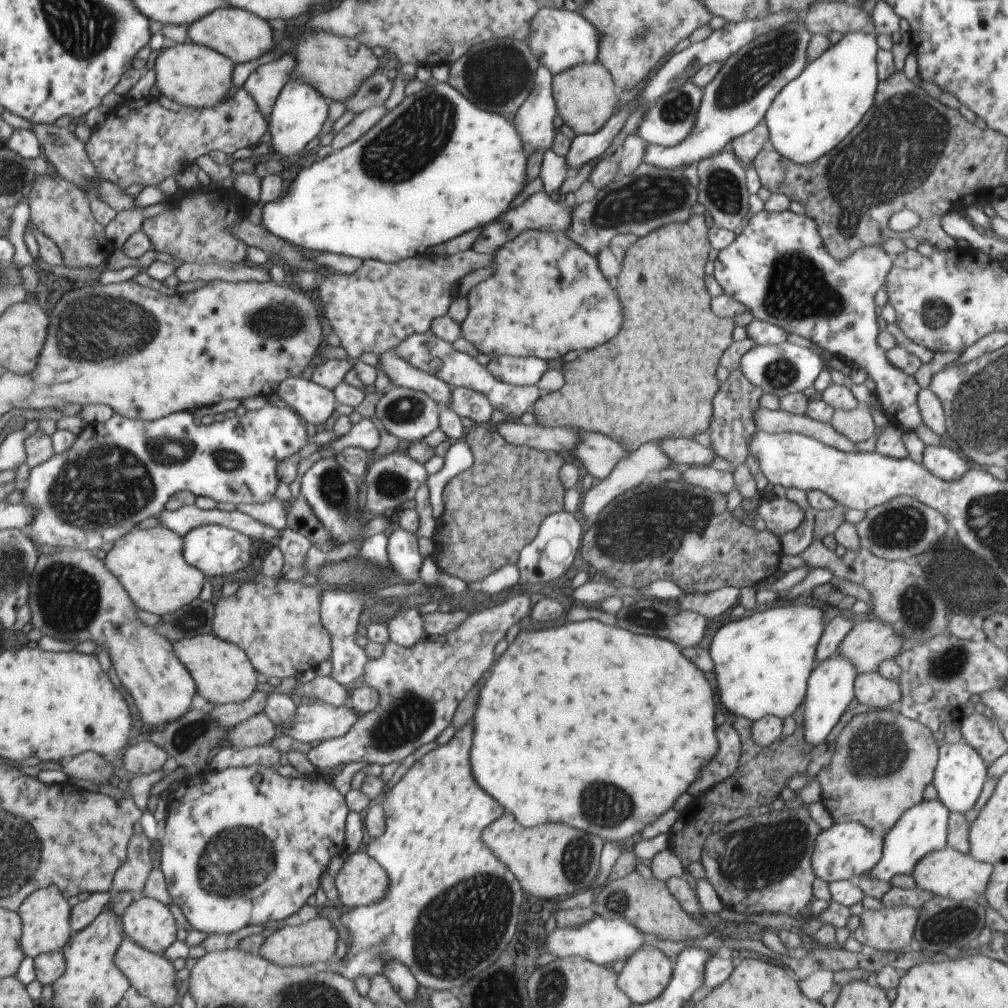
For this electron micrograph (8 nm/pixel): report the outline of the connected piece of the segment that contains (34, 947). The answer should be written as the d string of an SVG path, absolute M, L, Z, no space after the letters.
M48 885L48 888L41 888L28 895L19 908L18 913L23 922L20 942L26 958L36 958L43 953L60 951L62 946L69 942L71 922L68 922L68 916L70 916L70 906L60 891L56 885Z

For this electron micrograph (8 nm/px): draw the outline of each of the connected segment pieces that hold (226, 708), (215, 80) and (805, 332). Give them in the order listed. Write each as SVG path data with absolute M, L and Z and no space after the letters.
M256 690L247 701L216 705L210 714L213 722L216 721L228 731L228 728L235 727L238 723L248 720L251 716L264 712L268 697L269 694L266 691Z
M190 41L182 44L171 43L160 54L155 63L155 85L164 96L184 107L211 109L226 102L228 90L233 84L235 63L231 57L215 49Z
M790 210L754 213L748 224L732 244L723 248L714 263L714 278L726 294L751 310L754 319L766 321L784 329L788 334L808 338L815 346L832 356L843 359L853 368L866 370L874 382L880 408L888 420L903 430L914 431L922 424L917 396L921 389L913 376L894 366L887 352L879 345L878 316L874 296L885 285L885 278L892 268L893 258L877 245L863 245L845 260L834 260L824 249L817 222L806 214Z

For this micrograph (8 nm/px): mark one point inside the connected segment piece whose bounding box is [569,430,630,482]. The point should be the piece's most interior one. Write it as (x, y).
(599, 454)

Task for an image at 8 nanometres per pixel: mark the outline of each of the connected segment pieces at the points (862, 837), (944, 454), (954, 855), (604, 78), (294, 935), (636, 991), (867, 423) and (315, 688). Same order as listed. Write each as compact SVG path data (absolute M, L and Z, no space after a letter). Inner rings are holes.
M860 821L834 822L833 825L820 831L815 838L811 867L815 876L828 884L836 881L854 881L868 874L882 858L884 839L875 834Z
M925 445L921 463L928 472L947 481L963 477L968 470L964 458L942 445Z
M948 846L924 855L915 865L911 875L916 887L927 890L933 895L955 901L968 900L982 896L986 890L992 863L976 860L970 853L963 853Z
M598 63L581 64L554 75L552 88L557 114L576 135L593 135L598 132L620 107L619 91L612 75Z
M318 916L298 925L287 925L265 938L259 955L281 967L307 967L331 961L338 950L338 933L330 919Z
M642 946L625 960L617 985L635 1005L641 1005L658 998L672 974L671 960L663 952Z
M859 403L851 411L835 410L830 423L836 431L853 443L864 442L878 432L870 411L866 403Z
M315 676L307 683L298 683L292 695L300 696L303 701L318 699L326 704L339 707L348 704L348 689L330 676Z

